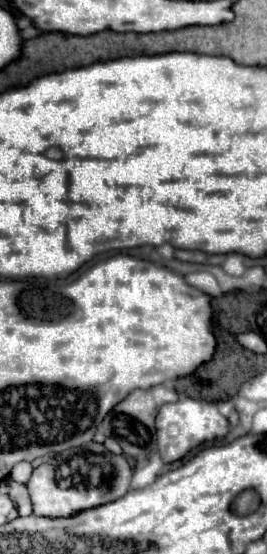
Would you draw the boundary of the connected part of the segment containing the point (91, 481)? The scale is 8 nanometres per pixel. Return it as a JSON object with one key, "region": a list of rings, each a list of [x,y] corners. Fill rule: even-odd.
{"region":[[[99,443],[59,453],[53,461],[37,467],[27,483],[33,501],[33,513],[43,517],[69,517],[81,509],[91,509],[123,497],[129,491],[131,467],[123,455],[113,455]]]}

